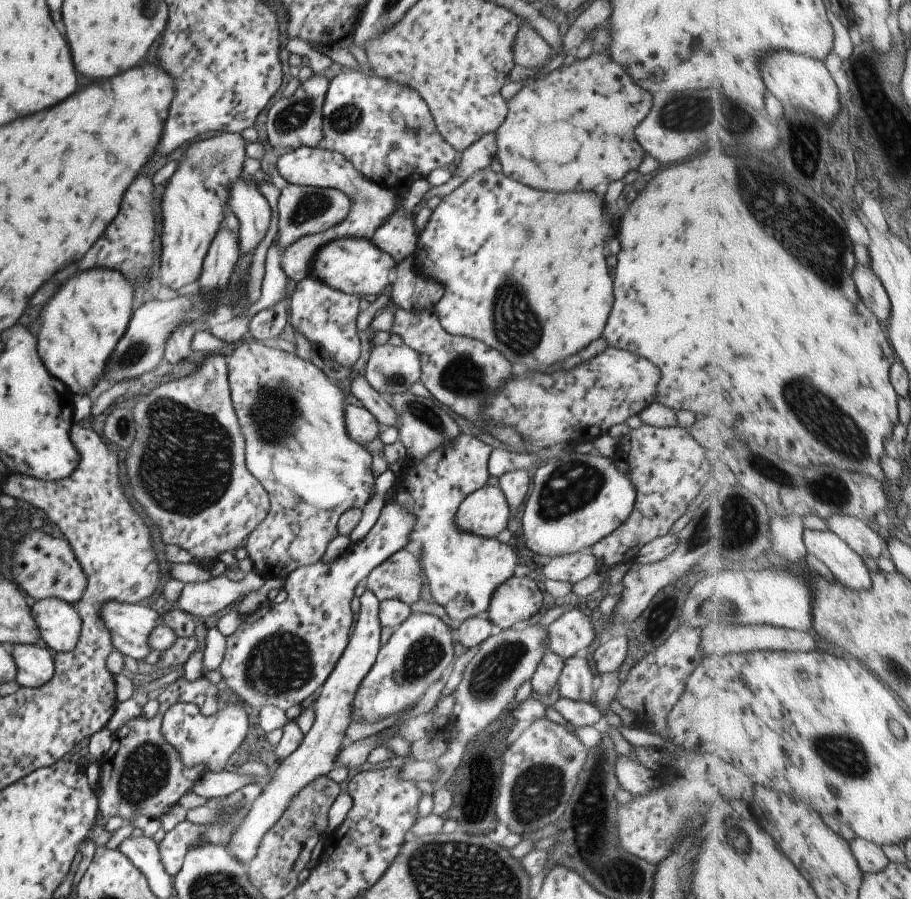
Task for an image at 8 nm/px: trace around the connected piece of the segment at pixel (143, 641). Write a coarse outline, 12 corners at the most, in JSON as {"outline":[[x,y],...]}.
{"outline":[[106,602],[100,620],[115,650],[135,660],[152,652],[160,615],[149,606]]}

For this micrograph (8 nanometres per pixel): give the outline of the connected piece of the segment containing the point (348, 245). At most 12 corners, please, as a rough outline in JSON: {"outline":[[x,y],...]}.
{"outline":[[338,238],[310,266],[344,294],[379,296],[397,264],[372,241]]}

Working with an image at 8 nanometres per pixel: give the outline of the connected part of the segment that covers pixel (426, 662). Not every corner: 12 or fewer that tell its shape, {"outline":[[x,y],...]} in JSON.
{"outline":[[411,613],[358,686],[353,722],[412,706],[454,660],[454,632]]}

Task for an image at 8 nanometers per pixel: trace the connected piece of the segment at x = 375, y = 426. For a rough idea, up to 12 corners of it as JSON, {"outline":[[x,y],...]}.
{"outline":[[346,404],[346,432],[366,446],[384,429],[362,406]]}

